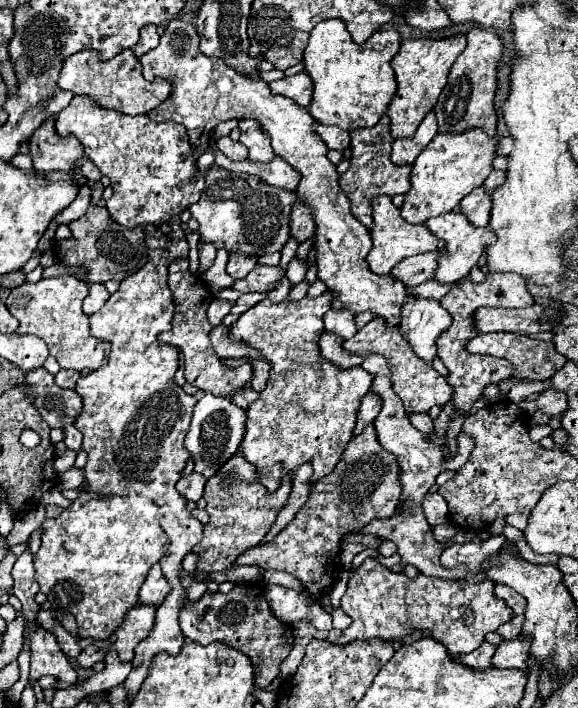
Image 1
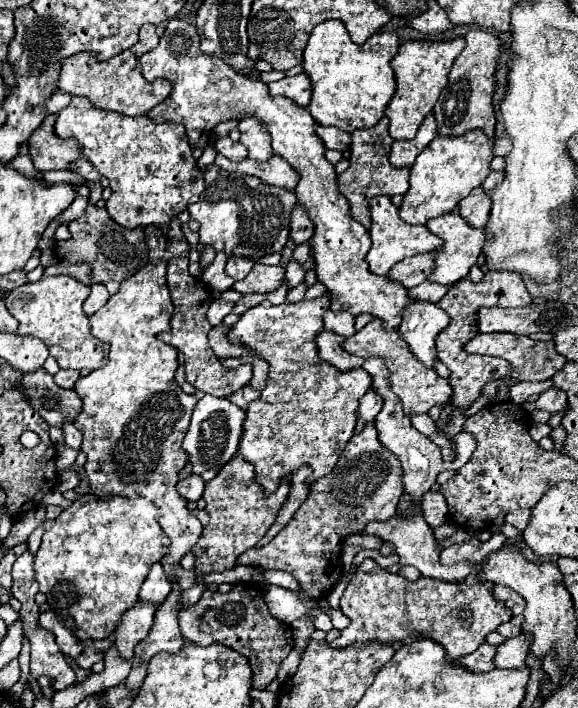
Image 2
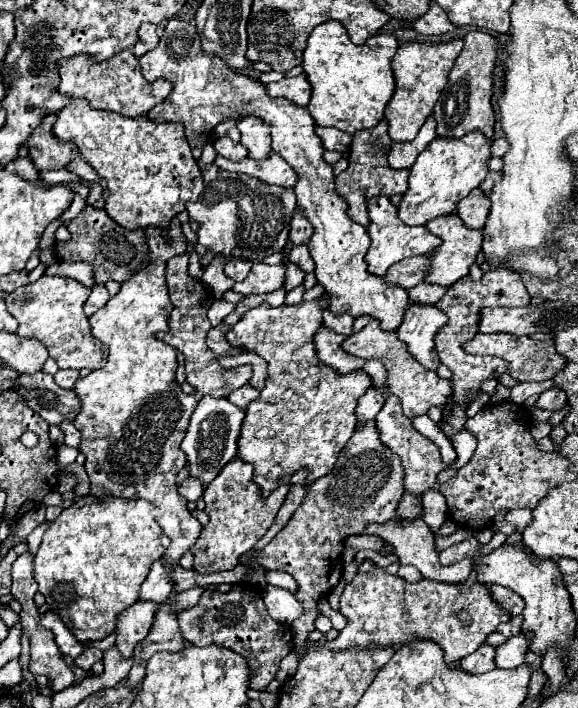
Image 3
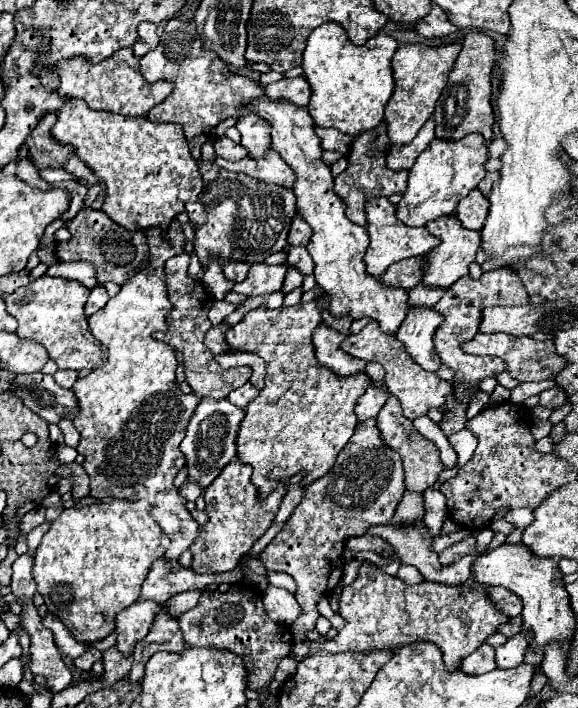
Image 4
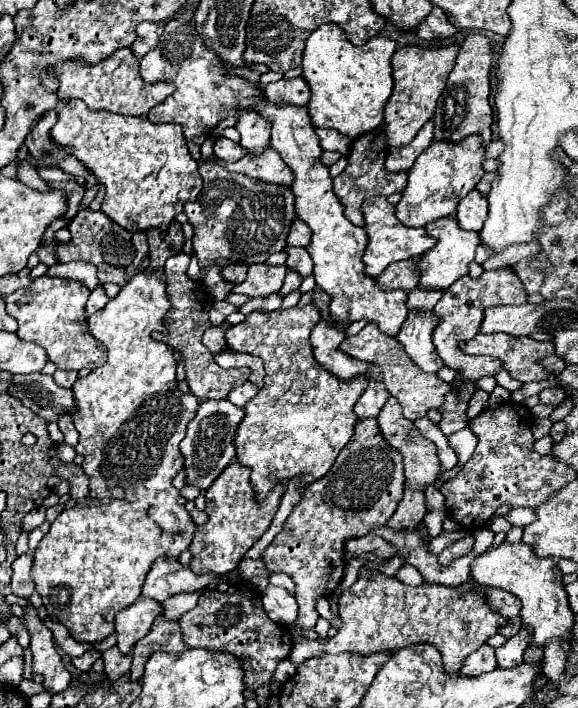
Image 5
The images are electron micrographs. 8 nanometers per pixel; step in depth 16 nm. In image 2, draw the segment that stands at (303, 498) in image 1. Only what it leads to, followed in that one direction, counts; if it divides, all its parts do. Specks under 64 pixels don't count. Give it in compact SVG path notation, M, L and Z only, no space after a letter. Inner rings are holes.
M308 464L300 466L292 474L292 480L290 480L292 482L292 492L288 496L288 502L284 504L284 510L280 510L276 522L274 522L270 530L265 534L264 540L260 542L260 546L268 544L288 524L299 507L304 503L309 492L309 485L306 484L306 480L308 480L310 474L312 474L312 468Z

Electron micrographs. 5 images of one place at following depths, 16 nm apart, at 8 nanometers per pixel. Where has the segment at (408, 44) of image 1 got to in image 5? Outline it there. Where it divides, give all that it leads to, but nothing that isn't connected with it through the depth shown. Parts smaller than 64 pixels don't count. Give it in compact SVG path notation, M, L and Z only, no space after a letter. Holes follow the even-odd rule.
M460 44L428 48L428 46L402 46L392 56L394 70L394 92L386 104L384 120L386 120L386 136L390 146L406 146L414 140L418 130L432 118L436 108L436 100L442 94L448 74L454 68L456 52L460 52Z

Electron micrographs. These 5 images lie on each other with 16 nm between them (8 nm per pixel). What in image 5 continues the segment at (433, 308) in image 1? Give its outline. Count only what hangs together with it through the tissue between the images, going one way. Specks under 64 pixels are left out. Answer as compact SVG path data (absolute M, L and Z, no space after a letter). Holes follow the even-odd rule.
M408 312L408 320L402 324L398 332L398 340L402 342L406 354L424 370L424 372L438 372L442 368L442 360L436 354L432 344L432 334L440 324L440 316L432 312Z

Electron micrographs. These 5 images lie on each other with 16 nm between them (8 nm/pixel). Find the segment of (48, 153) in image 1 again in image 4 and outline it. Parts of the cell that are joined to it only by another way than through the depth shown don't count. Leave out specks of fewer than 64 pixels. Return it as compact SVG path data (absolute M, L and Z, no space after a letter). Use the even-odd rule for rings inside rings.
M50 112L40 120L40 124L32 130L32 136L28 136L26 146L30 150L30 158L34 160L34 166L38 170L44 168L62 168L64 162L74 158L72 144L62 144L52 136L52 126L56 122L56 114Z

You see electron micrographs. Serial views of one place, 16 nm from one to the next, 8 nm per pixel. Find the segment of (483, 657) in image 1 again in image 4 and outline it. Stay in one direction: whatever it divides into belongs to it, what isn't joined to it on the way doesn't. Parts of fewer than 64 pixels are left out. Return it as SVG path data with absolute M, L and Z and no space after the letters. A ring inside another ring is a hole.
M482 644L476 652L472 652L470 656L466 656L460 662L460 670L468 672L468 674L484 674L496 668L494 662L494 648L488 644Z

